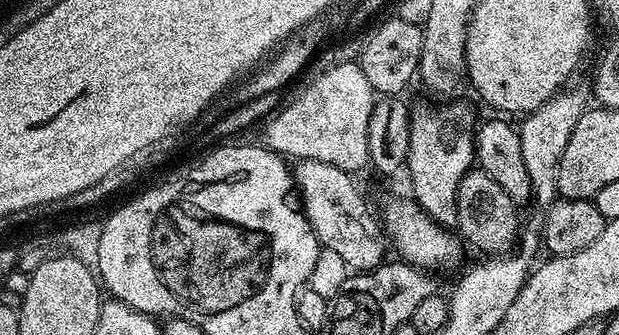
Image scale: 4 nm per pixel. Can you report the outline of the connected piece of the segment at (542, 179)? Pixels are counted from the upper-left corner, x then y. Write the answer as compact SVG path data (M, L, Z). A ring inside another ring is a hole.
M565 87L559 93L555 93L542 107L538 107L532 113L519 122L520 150L522 151L522 163L526 167L526 175L530 175L530 187L535 204L547 207L557 200L558 194L558 163L562 159L562 151L566 151L566 143L570 143L570 134L578 119L590 108L590 93L584 89L572 89Z

